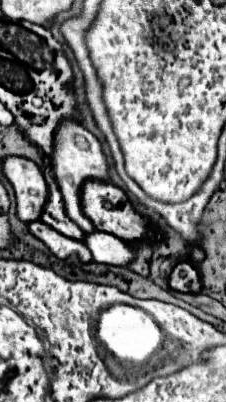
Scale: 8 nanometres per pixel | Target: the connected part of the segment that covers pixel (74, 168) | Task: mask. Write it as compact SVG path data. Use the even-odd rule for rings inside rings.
M72 116L68 118L62 118L54 130L54 142L52 142L52 154L50 154L50 160L52 160L52 172L54 172L54 178L56 178L56 184L62 192L62 200L64 200L64 210L66 214L70 216L70 220L74 220L84 232L90 232L94 230L94 226L90 224L90 220L86 220L82 216L82 208L80 208L80 202L78 202L78 186L82 186L82 180L88 180L88 178L104 178L108 180L108 166L106 166L106 158L102 154L102 148L100 148L100 142L94 134L90 134L80 122L76 122ZM76 136L84 136L86 138L86 148L80 148L78 142L76 142Z

